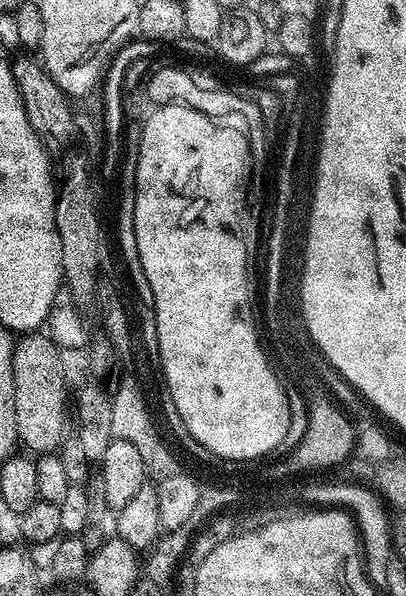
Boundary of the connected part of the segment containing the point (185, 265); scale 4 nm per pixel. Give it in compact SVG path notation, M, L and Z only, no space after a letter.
M161 110L161 114L156 114L153 122L149 122L149 127L145 129L145 146L139 146L134 218L138 260L141 261L142 270L150 282L153 308L157 314L155 343L160 354L160 368L166 378L167 396L173 401L190 439L207 448L218 459L248 463L250 460L264 459L261 450L267 451L268 455L273 454L269 446L273 446L274 442L285 434L287 413L285 398L281 398L281 390L277 390L273 374L265 370L265 358L261 358L261 350L257 350L257 342L253 342L253 322L249 322L249 298L245 298L245 250L241 250L239 236L231 233L232 230L237 230L237 210L241 206L241 178L245 178L245 142L241 142L241 131L237 130L236 125L224 124L197 110Z

